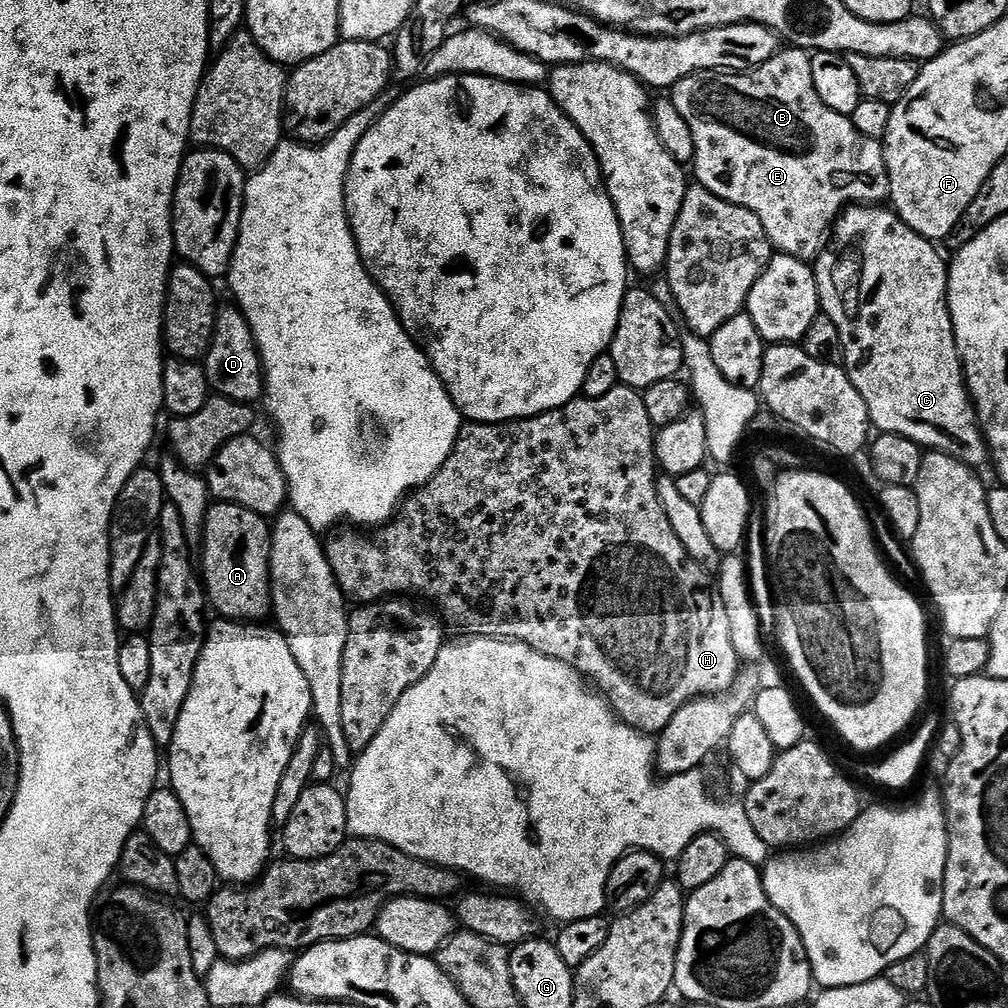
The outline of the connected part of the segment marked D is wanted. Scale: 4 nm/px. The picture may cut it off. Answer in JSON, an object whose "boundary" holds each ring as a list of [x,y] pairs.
{"boundary":[[[221,307],[216,313],[216,326],[212,329],[212,342],[208,345],[208,351],[202,360],[202,367],[208,376],[208,383],[219,395],[229,396],[231,400],[256,402],[261,399],[264,390],[264,373],[260,362],[260,351],[256,349],[256,340],[252,337],[252,331],[248,320],[239,307]]]}

